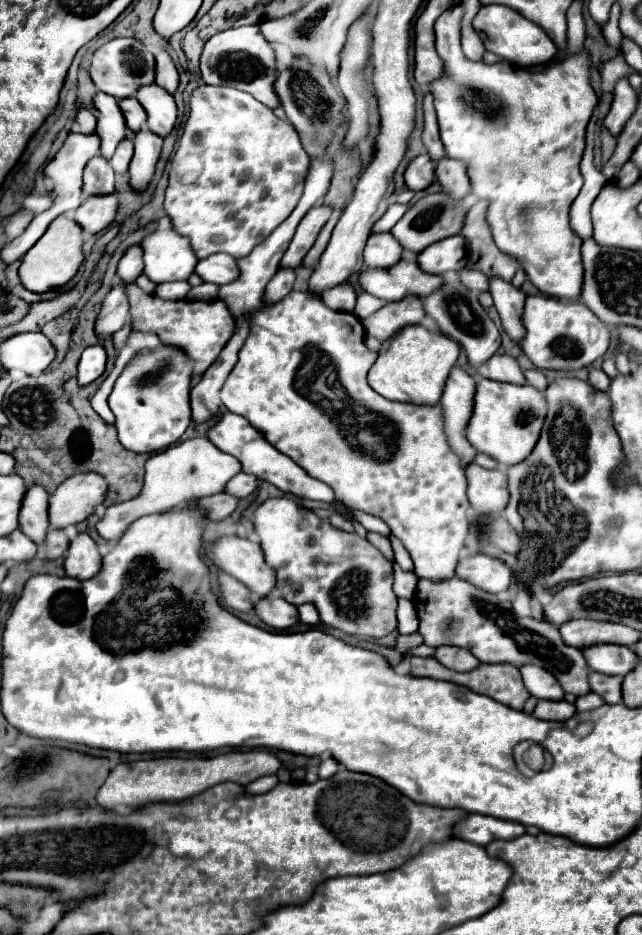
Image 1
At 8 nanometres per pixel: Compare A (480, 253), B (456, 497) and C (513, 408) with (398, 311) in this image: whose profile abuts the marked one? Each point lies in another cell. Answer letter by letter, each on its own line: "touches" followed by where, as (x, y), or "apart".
A: apart
B: touches (363, 328)
C: apart

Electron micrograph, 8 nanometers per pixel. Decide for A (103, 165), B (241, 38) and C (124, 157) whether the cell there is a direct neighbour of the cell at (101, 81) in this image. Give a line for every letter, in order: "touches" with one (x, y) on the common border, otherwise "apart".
A: apart
B: apart
C: apart

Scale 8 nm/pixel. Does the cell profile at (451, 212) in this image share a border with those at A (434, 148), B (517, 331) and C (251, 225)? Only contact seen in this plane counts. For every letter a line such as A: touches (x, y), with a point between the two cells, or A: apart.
A: apart
B: apart
C: apart

